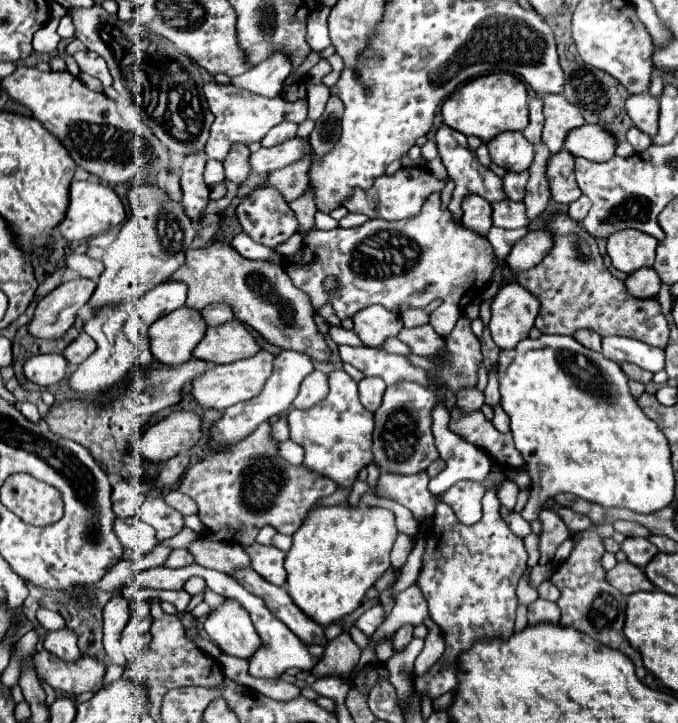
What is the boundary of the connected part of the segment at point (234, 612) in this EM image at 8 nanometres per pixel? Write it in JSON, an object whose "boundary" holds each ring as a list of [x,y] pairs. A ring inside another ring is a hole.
{"boundary":[[[226,600],[218,610],[210,612],[204,622],[204,630],[218,648],[234,658],[250,660],[260,648],[260,636],[248,616],[248,612],[236,600]]]}

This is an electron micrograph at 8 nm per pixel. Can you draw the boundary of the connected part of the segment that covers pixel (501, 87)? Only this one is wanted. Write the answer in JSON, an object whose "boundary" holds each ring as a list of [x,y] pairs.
{"boundary":[[[508,72],[486,74],[470,80],[442,104],[444,124],[462,132],[464,136],[478,136],[488,142],[506,130],[524,130],[528,126],[528,92],[524,82]]]}

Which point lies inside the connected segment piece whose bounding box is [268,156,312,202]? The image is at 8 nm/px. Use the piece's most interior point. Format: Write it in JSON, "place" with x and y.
{"place":[291,181]}

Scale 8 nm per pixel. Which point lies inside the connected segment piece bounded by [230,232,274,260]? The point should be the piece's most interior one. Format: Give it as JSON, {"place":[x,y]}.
{"place":[243,244]}

